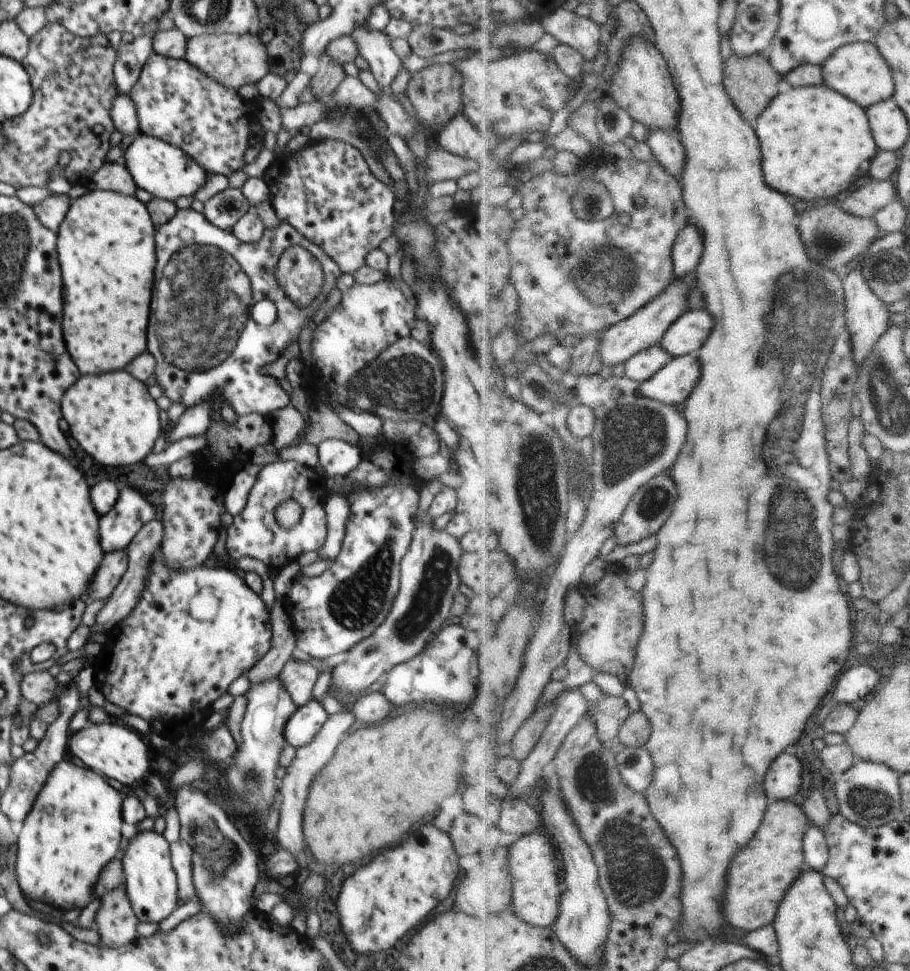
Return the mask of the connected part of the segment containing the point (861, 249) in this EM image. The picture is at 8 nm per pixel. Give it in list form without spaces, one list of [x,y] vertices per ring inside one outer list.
[[[839,202],[806,211],[800,216],[798,226],[802,230],[803,240],[807,244],[811,261],[825,265],[832,271],[868,253],[879,240],[878,234],[881,230],[874,217],[849,214]]]

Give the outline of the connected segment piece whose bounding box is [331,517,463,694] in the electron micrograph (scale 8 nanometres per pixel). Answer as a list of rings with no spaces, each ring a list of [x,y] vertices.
[[[425,517],[424,520],[416,524],[413,540],[399,565],[399,590],[384,623],[369,638],[363,639],[348,652],[346,662],[333,668],[331,685],[338,686],[342,694],[366,690],[395,665],[417,656],[426,647],[426,644],[450,622],[451,607],[455,595],[463,588],[457,574],[457,565],[463,551],[458,539],[453,538],[445,531],[434,530],[432,523]]]

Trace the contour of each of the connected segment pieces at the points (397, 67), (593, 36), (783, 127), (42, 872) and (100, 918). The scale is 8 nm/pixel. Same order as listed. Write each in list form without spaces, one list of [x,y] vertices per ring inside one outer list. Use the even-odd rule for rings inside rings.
[[[360,23],[350,34],[354,40],[358,55],[368,61],[369,71],[383,89],[390,87],[402,70],[401,59],[393,52],[390,38],[384,31],[370,29],[366,23]]]
[[[560,8],[542,22],[544,29],[560,43],[574,46],[582,52],[588,63],[600,54],[602,28],[592,18],[583,18],[575,11]]]
[[[827,85],[794,87],[790,92],[780,94],[755,125],[764,148],[764,170],[768,182],[772,182],[779,192],[797,199],[820,200],[846,192],[850,186],[870,175],[873,162],[881,152],[867,110]]]
[[[62,760],[51,771],[42,791],[37,795],[32,811],[23,821],[24,826],[22,826],[22,830],[20,830],[20,835],[18,836],[18,852],[16,852],[16,880],[18,881],[18,885],[20,885],[24,898],[26,900],[32,899],[42,903],[47,903],[48,905],[56,906],[56,908],[63,910],[63,912],[75,909],[76,907],[79,909],[83,908],[93,900],[93,890],[95,889],[97,879],[99,878],[99,873],[109,861],[112,861],[116,856],[118,856],[125,843],[125,839],[121,835],[121,828],[123,824],[121,812],[122,802],[121,792],[112,788],[102,774],[96,773],[87,767],[82,768],[82,766],[76,766],[76,764],[71,764],[70,762],[64,762]]]
[[[122,884],[100,899],[102,907],[98,910],[93,925],[100,934],[100,944],[103,946],[116,949],[129,946],[138,938],[136,928],[139,921],[125,892]]]

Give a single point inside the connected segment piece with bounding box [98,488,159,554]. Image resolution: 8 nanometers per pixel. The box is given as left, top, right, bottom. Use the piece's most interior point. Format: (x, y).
(117, 529)

